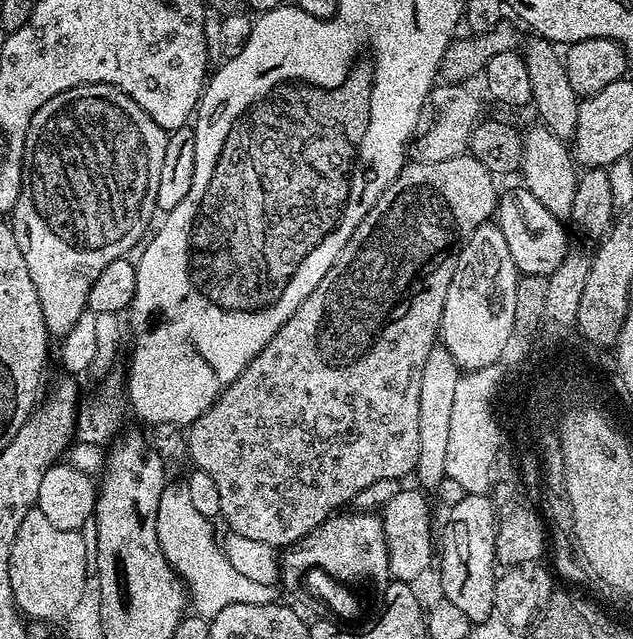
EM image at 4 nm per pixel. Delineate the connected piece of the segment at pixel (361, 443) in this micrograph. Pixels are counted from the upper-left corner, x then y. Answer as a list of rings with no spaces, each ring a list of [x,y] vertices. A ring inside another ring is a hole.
[[[462,155],[455,159],[443,159],[443,163],[423,163],[410,160],[399,171],[389,186],[375,199],[371,211],[363,215],[359,227],[347,239],[347,247],[339,251],[335,263],[319,279],[319,287],[299,303],[295,315],[279,327],[279,331],[247,363],[247,367],[229,386],[220,393],[211,407],[199,419],[195,419],[187,429],[188,460],[198,469],[207,471],[219,491],[219,507],[221,517],[230,526],[232,532],[256,542],[267,543],[274,547],[288,547],[303,539],[303,535],[319,527],[334,512],[352,502],[363,491],[363,487],[371,487],[371,483],[379,483],[379,479],[405,479],[417,468],[419,459],[419,382],[423,379],[423,363],[427,363],[427,355],[431,355],[434,345],[438,344],[441,331],[443,302],[447,299],[447,287],[451,287],[451,279],[457,262],[457,250],[461,248],[463,239],[473,230],[486,224],[494,216],[497,207],[499,188],[494,174],[489,172],[479,159],[471,155]]]

